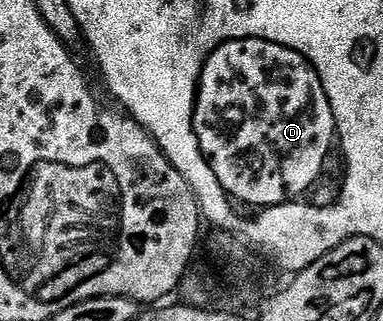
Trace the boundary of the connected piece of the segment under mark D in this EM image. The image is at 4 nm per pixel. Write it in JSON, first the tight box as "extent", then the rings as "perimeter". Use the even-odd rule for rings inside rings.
{"extent":[193,40,335,210],"perimeter":[[[228,40],[213,51],[197,86],[193,129],[223,190],[234,201],[254,204],[257,210],[300,201],[304,197],[301,195],[320,178],[329,147],[335,144],[331,102],[309,57],[266,40]]]}

